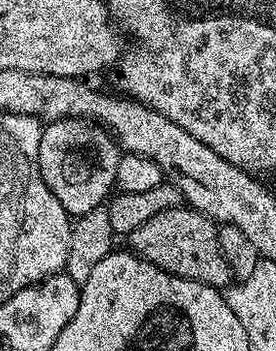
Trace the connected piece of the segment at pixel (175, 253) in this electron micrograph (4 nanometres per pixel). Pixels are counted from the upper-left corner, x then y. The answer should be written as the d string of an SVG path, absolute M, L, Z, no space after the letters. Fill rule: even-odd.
M180 204L158 212L129 235L130 249L149 264L178 278L224 288L233 282L229 264L219 243L219 226L201 212Z

